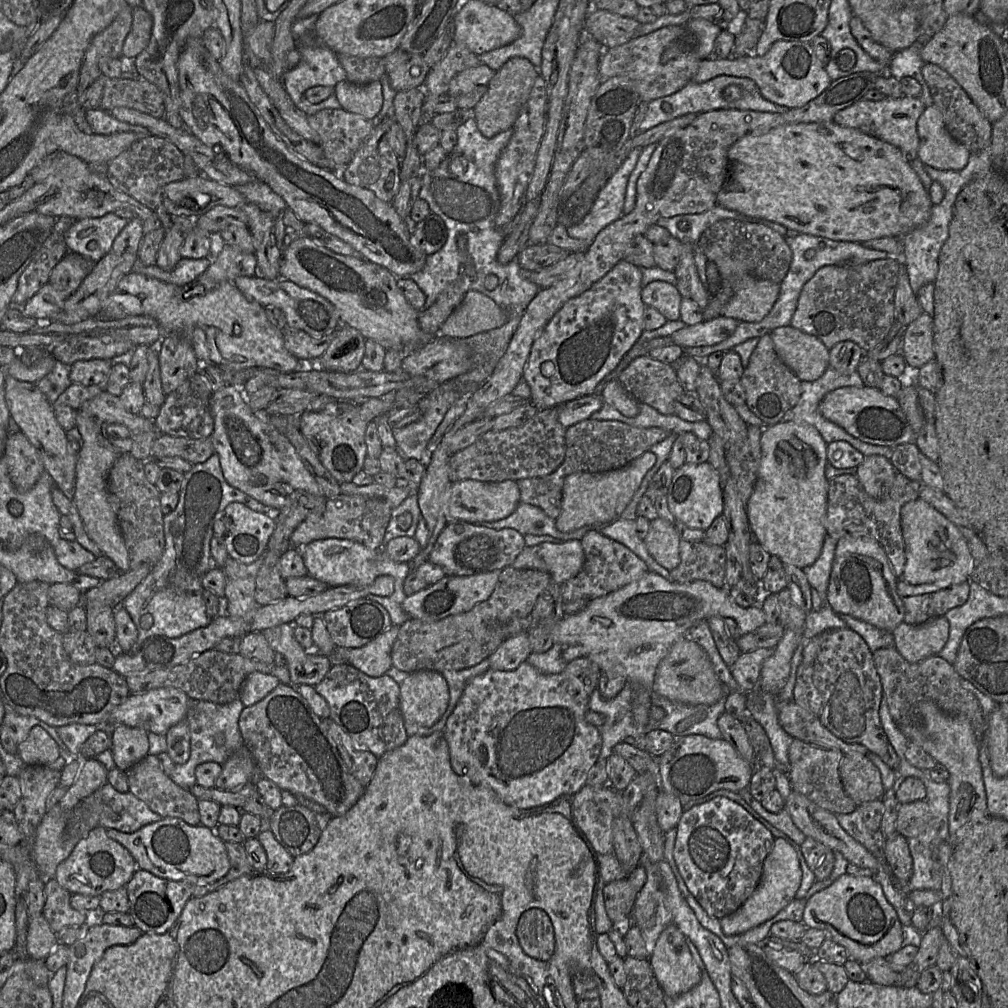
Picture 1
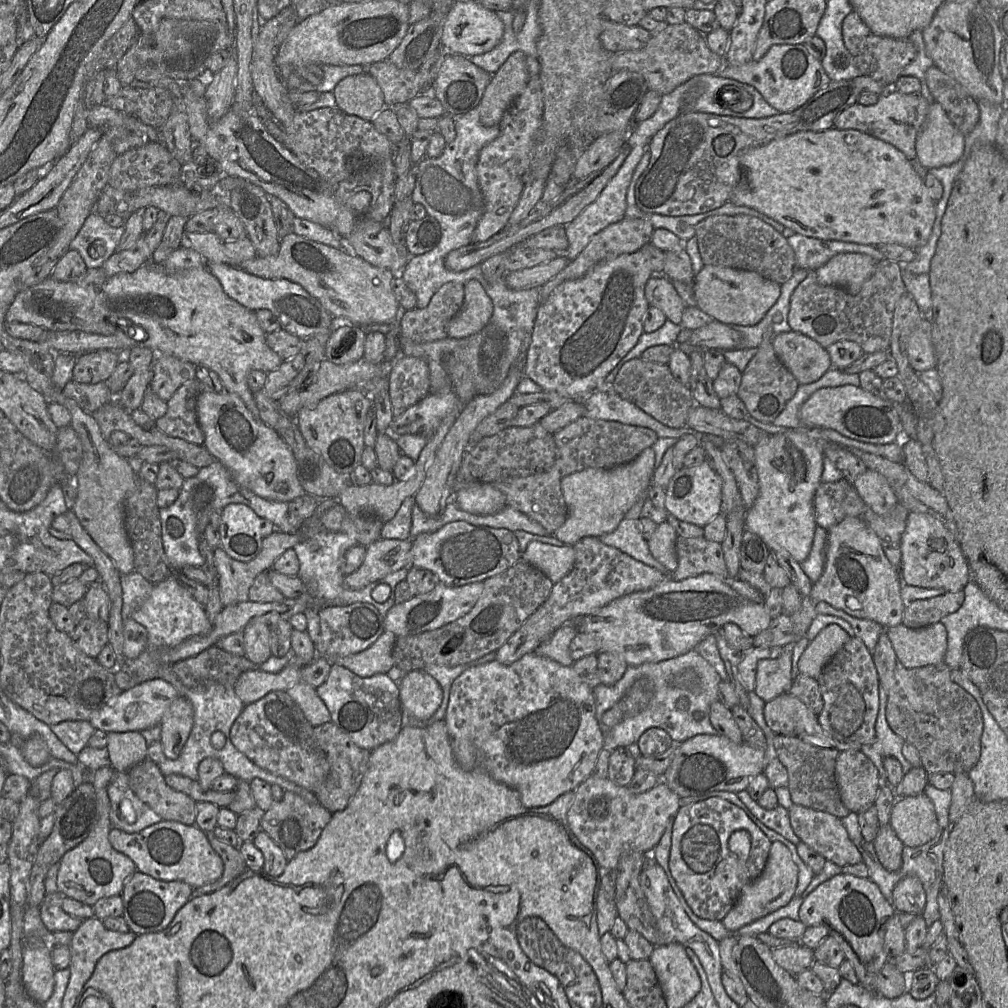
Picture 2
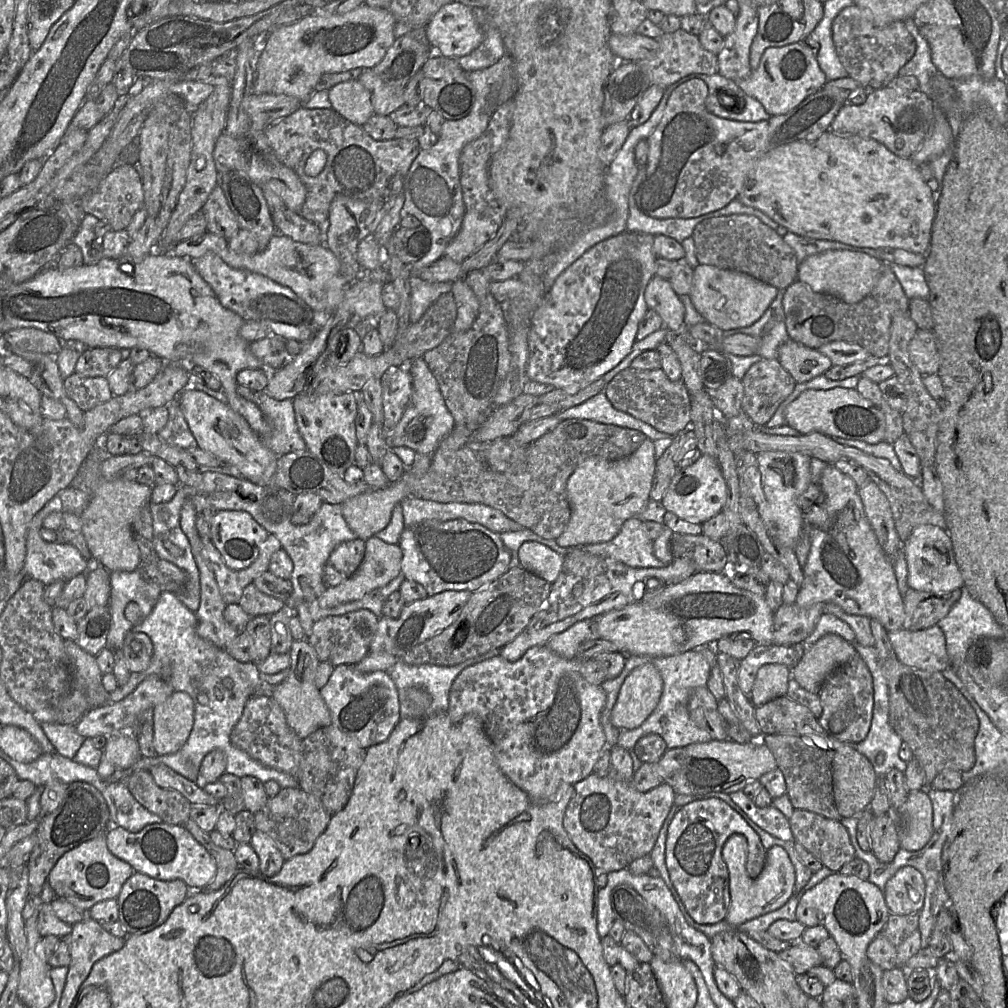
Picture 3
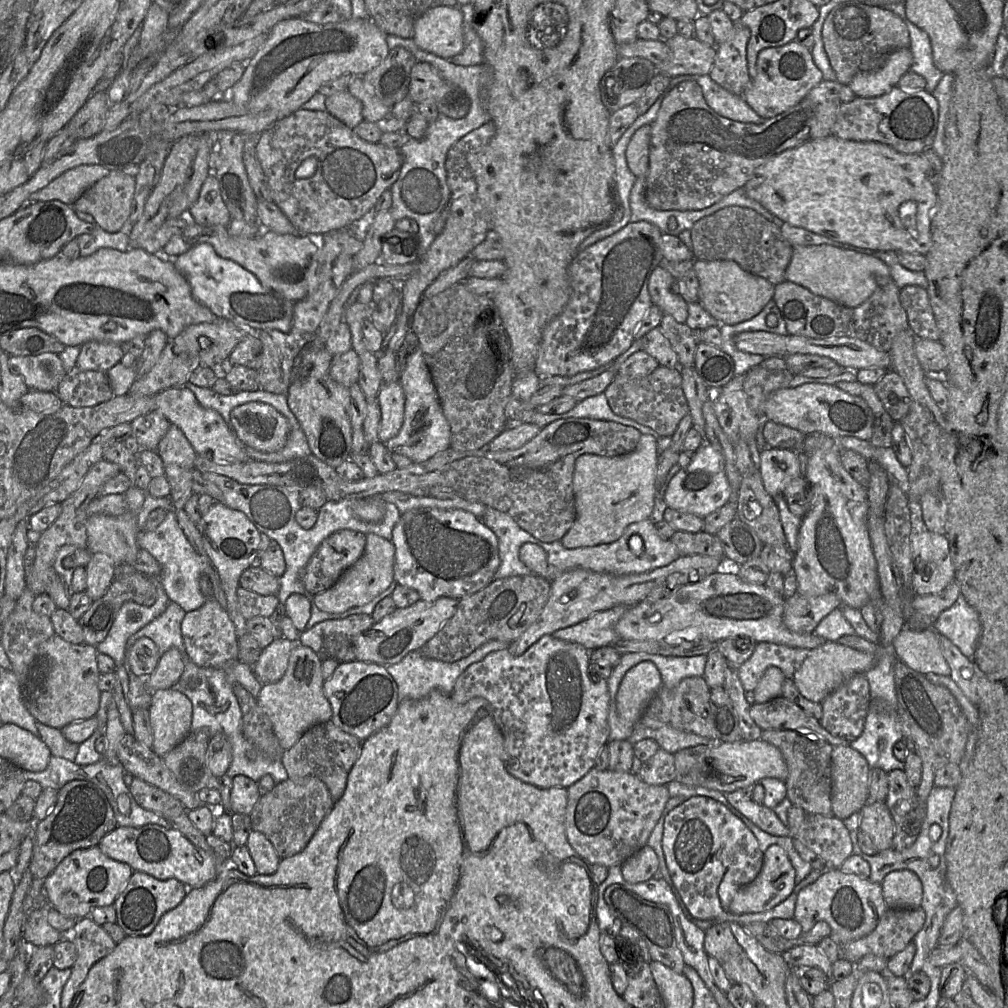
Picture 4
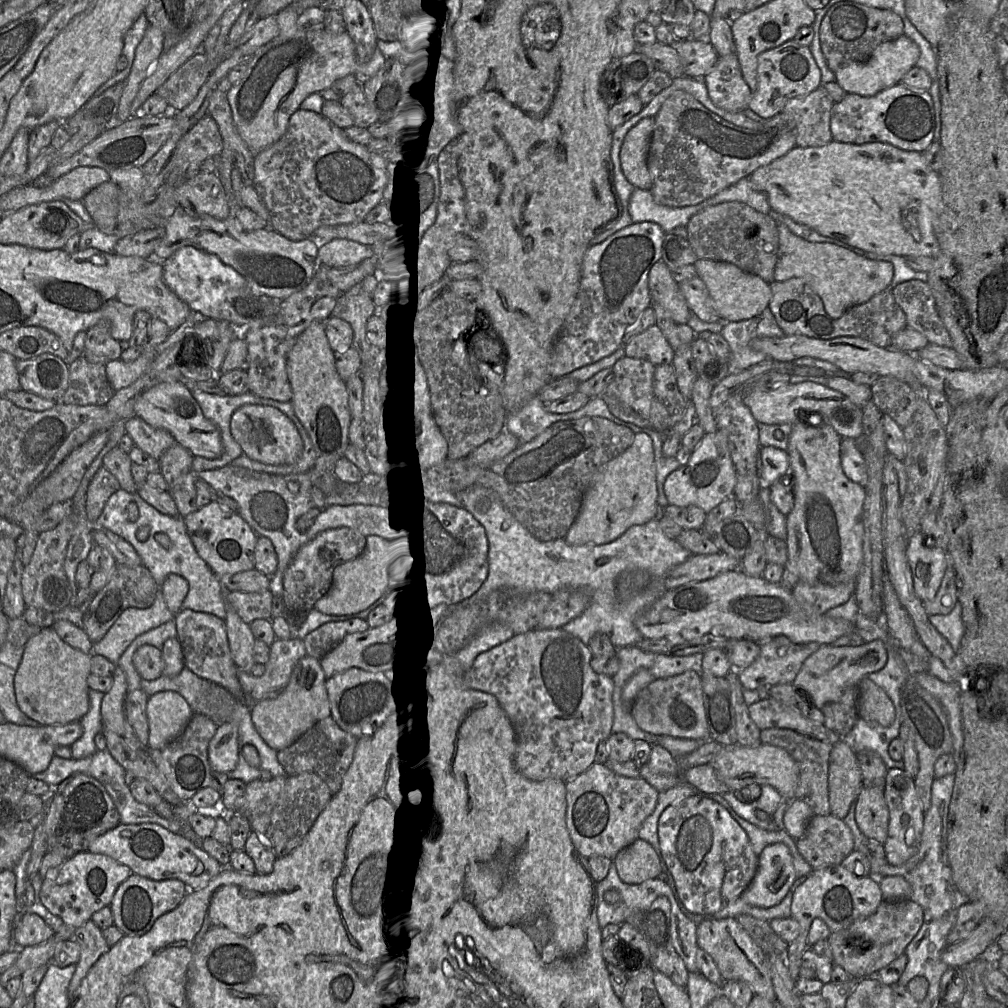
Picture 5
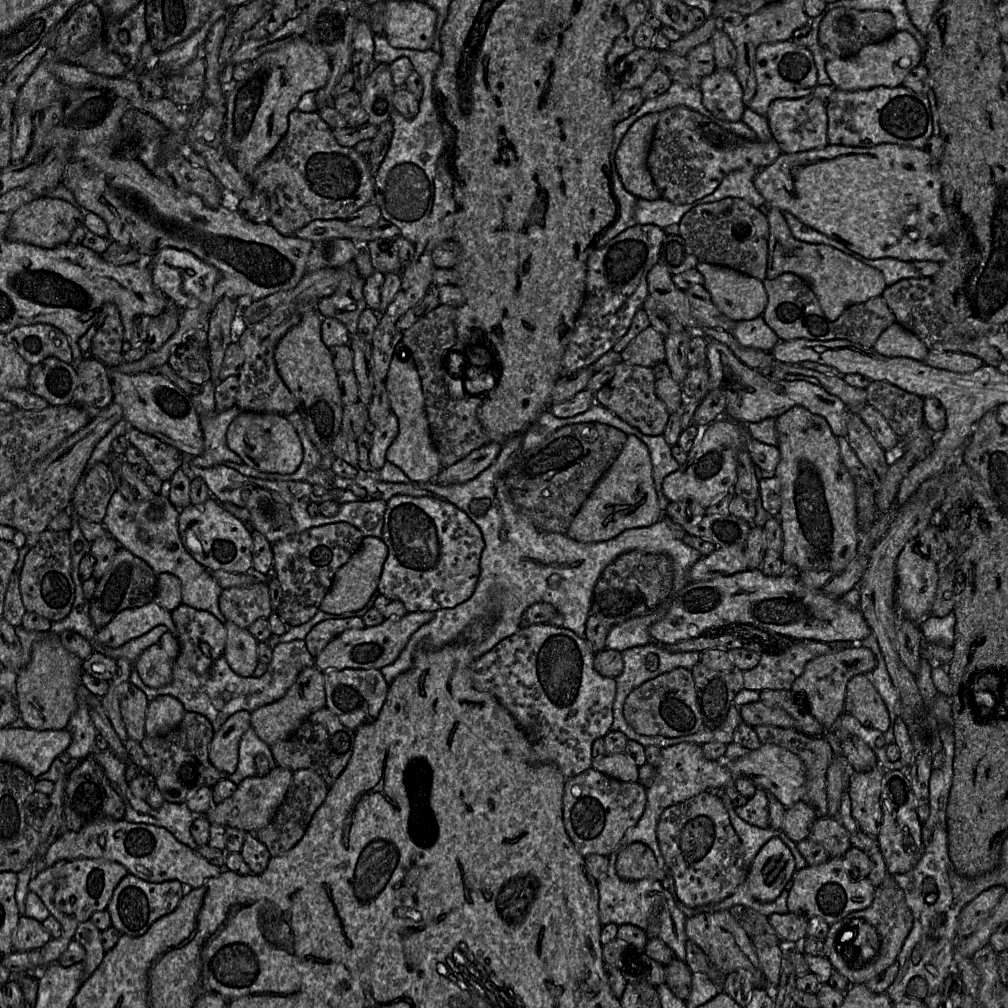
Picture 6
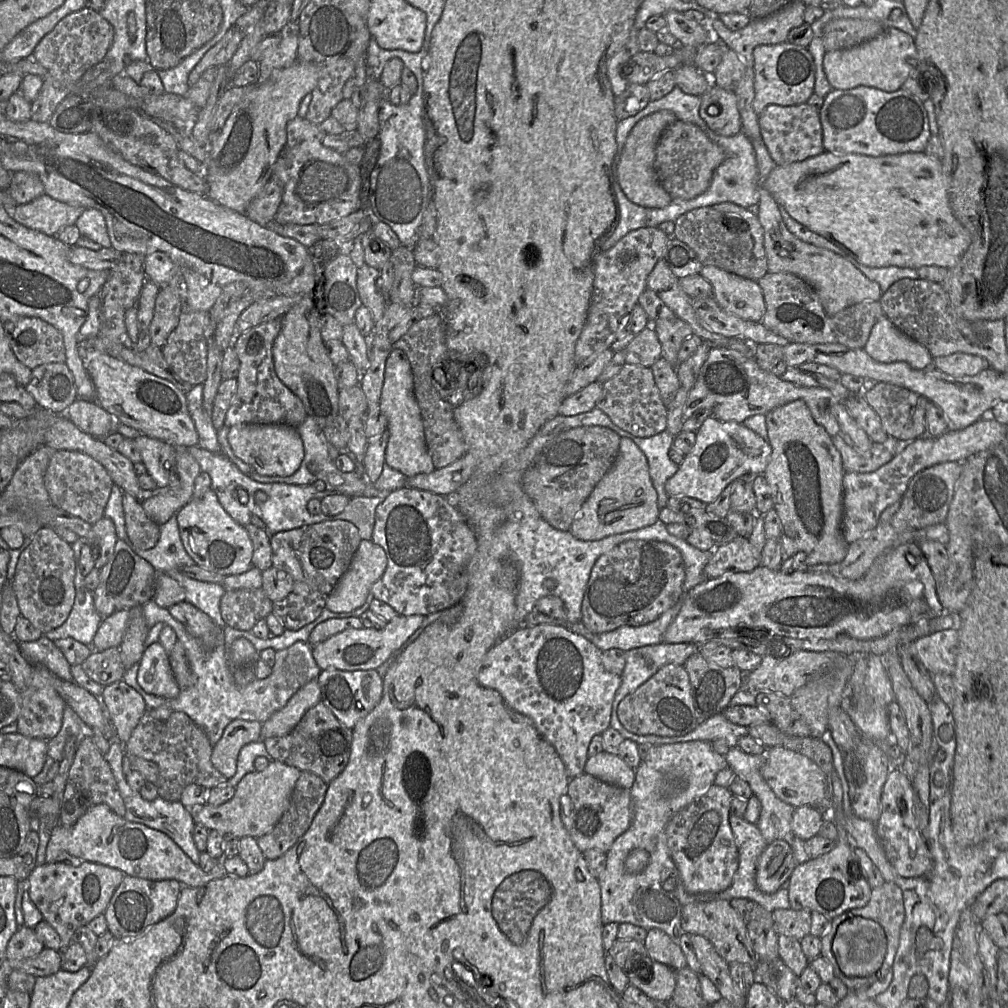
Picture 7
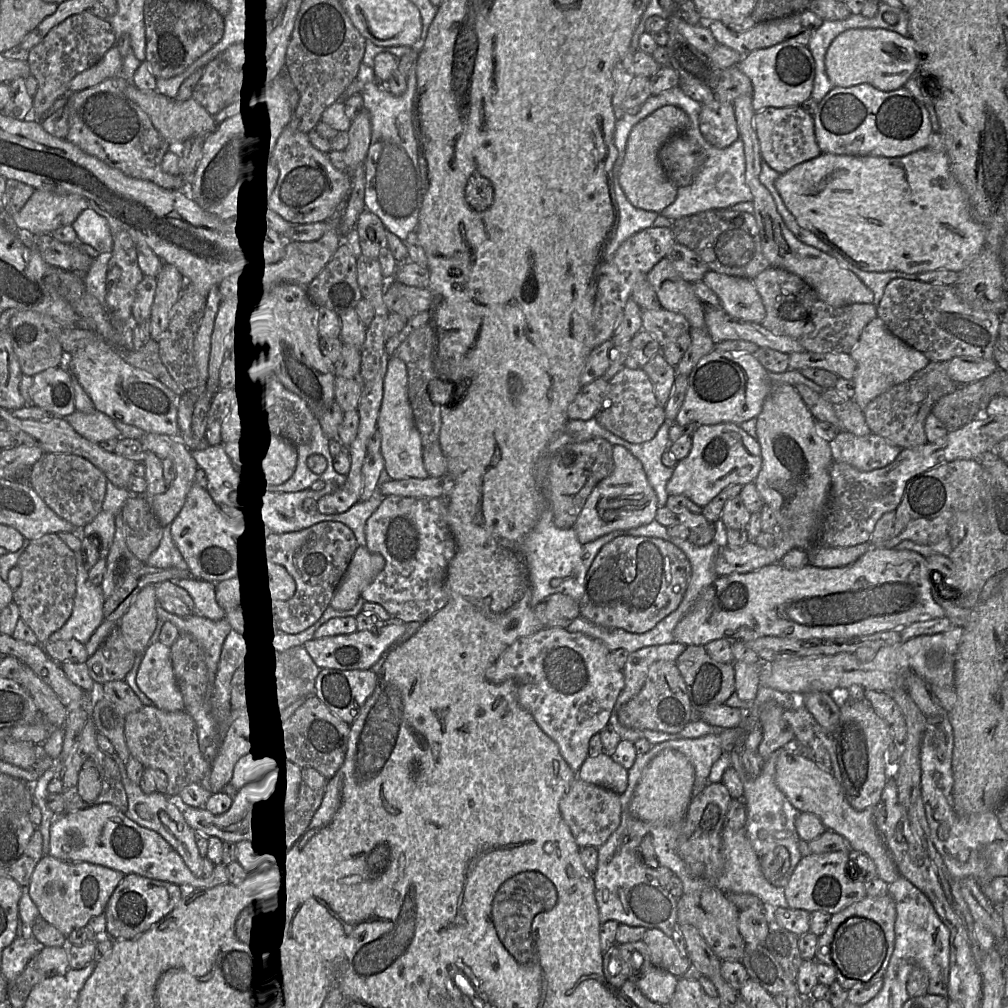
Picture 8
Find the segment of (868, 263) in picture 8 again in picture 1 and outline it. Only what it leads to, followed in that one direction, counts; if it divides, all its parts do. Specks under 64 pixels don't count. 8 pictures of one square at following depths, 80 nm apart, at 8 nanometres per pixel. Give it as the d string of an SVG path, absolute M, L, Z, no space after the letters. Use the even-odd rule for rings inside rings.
M832 120L778 126L764 134L748 134L740 138L728 150L727 178L717 195L717 205L749 217L776 222L800 234L821 236L835 241L862 243L882 237L900 237L903 240L906 234L928 221L933 203L911 163L896 146L859 129L840 126Z

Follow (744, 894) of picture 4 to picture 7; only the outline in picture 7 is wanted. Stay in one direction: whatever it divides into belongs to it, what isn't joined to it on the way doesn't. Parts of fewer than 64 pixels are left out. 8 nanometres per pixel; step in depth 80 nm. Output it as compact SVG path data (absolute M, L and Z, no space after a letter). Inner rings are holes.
M783 840L768 843L759 857L756 869L756 886L772 894L790 878L796 861L791 846Z

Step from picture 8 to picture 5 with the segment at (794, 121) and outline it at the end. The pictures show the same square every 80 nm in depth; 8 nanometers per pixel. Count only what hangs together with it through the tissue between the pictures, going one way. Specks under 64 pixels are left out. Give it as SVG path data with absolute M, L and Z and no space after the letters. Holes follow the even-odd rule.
M822 85L806 95L787 101L782 112L795 120L797 147L819 147L833 140L830 121L834 104Z

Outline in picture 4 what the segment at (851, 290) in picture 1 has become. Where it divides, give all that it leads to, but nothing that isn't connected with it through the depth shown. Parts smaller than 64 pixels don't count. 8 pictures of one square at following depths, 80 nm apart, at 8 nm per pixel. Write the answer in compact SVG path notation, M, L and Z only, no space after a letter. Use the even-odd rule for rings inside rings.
M891 277L881 279L874 293L861 305L850 308L842 306L822 296L813 294L807 288L790 281L784 281L774 286L773 300L776 303L780 315L785 321L787 335L799 335L814 339L826 339L832 337L852 337L860 339L876 349L889 352L895 336L909 328L907 313L899 299L900 288Z

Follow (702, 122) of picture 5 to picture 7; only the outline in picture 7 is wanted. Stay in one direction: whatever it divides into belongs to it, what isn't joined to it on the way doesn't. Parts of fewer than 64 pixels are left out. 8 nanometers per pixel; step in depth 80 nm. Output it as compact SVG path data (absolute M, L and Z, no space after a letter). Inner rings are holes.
M676 120L665 128L655 149L656 175L672 199L693 199L705 192L717 167L724 159L723 149L698 126Z

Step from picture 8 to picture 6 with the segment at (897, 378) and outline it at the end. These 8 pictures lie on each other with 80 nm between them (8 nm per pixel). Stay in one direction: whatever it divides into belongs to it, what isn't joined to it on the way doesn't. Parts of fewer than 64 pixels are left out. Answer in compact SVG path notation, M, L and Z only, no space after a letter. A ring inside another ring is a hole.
M896 322L880 334L873 348L887 357L908 357L918 361L925 361L929 351L916 335Z

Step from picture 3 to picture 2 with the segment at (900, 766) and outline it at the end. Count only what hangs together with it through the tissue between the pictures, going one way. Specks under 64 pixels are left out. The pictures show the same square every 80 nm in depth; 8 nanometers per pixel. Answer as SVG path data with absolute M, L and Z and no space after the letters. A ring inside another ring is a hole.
M879 686L879 710L875 724L876 739L873 744L862 745L860 751L869 757L878 772L881 771L881 762L884 765L884 758L891 756L899 760L902 770L906 774L913 766L905 759L902 753L905 740L897 735L888 724L886 705L886 691L882 686Z

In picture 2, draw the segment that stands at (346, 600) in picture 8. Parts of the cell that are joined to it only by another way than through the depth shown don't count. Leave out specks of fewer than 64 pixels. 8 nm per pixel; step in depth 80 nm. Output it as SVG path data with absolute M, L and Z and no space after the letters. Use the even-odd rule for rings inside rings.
M380 538L366 547L365 559L358 570L345 576L344 585L359 590L388 574L410 566L412 539Z

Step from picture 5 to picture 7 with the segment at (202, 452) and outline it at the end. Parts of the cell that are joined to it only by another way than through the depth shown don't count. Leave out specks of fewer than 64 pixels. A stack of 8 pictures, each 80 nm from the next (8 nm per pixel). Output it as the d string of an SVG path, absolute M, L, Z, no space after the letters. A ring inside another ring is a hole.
M101 351L87 353L86 359L82 360L95 388L95 401L116 423L125 424L172 446L189 448L198 445L199 436L188 411L186 393L171 382Z

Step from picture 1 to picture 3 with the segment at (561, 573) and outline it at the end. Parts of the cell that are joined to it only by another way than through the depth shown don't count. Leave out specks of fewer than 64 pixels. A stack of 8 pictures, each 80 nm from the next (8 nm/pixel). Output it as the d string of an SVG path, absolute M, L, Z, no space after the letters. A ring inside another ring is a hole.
M526 541L518 550L520 565L545 579L554 582L562 568L565 557L537 541Z

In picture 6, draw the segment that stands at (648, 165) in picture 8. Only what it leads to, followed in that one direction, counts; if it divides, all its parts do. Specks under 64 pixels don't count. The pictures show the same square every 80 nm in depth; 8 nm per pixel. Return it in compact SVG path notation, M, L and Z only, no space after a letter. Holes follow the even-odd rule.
M659 112L638 119L626 132L616 152L617 171L624 188L637 198L656 200L661 194L647 166Z

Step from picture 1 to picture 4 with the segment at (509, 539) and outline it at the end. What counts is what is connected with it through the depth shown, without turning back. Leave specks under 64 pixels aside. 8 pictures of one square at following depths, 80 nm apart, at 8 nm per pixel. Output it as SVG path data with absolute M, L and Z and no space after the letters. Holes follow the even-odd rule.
M417 508L409 510L401 514L398 522L395 524L392 531L392 543L395 546L394 581L397 584L413 588L419 593L420 599L427 602L435 601L440 597L451 597L460 600L478 592L493 581L494 574L500 565L498 539L495 533L481 519L477 518L471 512L462 509Z

